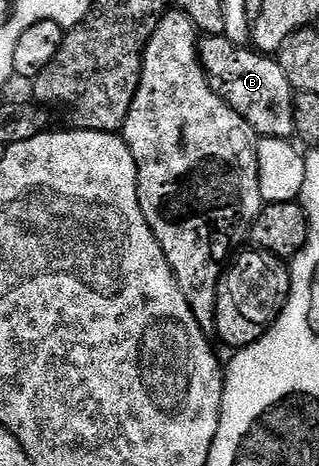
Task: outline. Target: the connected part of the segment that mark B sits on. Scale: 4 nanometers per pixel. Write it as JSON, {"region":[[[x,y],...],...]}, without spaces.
{"region":[[[204,36],[199,43],[199,61],[215,94],[233,107],[233,111],[237,111],[237,115],[241,115],[241,119],[245,119],[260,138],[276,137],[286,141],[295,137],[293,111],[296,90],[292,89],[274,56],[247,45],[238,45],[224,36]]]}

